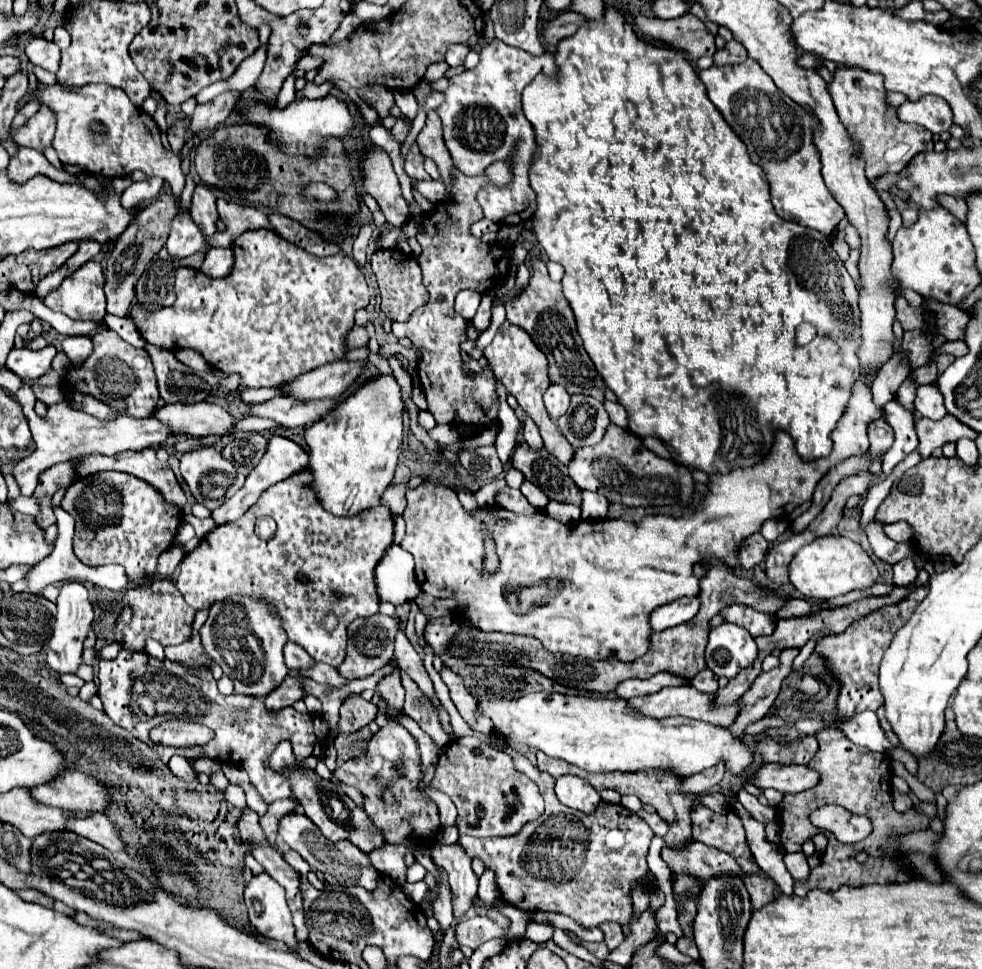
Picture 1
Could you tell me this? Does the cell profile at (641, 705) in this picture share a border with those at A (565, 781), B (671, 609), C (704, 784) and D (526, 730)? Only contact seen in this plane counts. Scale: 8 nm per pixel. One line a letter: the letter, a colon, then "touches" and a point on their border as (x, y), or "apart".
A: apart
B: apart
C: apart
D: touches (675, 717)

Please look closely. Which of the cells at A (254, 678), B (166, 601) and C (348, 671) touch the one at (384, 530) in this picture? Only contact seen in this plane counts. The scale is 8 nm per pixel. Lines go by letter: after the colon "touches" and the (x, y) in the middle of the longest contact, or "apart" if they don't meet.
A: touches (259, 597)
B: touches (184, 598)
C: touches (346, 635)

